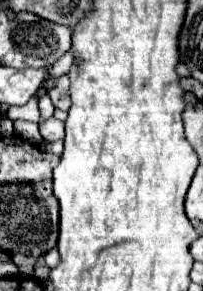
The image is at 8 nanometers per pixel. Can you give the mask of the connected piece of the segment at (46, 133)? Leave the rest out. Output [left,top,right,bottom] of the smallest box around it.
[39,117,65,141]

